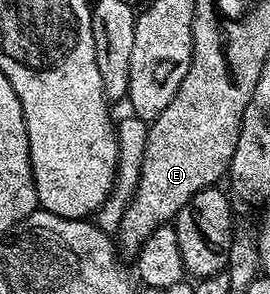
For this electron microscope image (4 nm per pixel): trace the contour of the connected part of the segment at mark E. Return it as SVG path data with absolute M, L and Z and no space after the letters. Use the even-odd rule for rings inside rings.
M193 22L193 50L189 70L177 90L173 94L173 102L161 110L161 114L150 121L145 142L145 158L141 162L141 178L137 182L137 190L131 199L131 205L119 223L117 244L124 257L138 257L139 247L153 234L153 230L170 225L175 215L197 194L206 188L216 187L219 179L228 175L233 150L237 150L237 138L243 121L243 96L233 90L231 80L227 80L227 68L223 68L223 56L219 56L219 32L201 30L201 22Z

